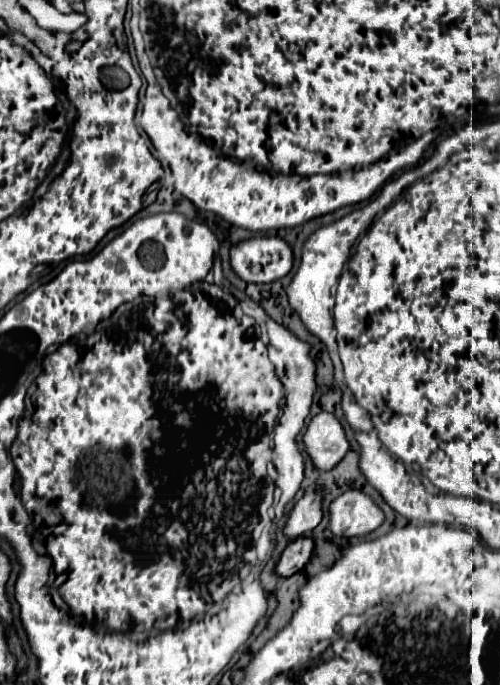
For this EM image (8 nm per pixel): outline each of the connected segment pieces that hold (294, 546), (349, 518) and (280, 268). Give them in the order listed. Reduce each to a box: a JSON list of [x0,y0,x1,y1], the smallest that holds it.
[[274,537,314,577],[330,491,384,537],[230,235,292,283]]

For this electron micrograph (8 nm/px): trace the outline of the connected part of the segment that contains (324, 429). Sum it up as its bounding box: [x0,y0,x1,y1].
[302,413,348,471]

